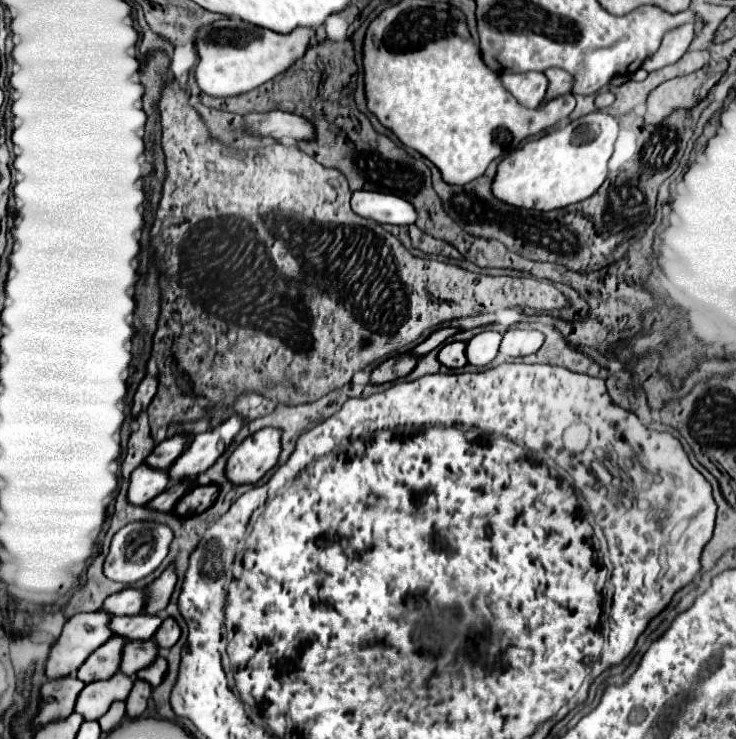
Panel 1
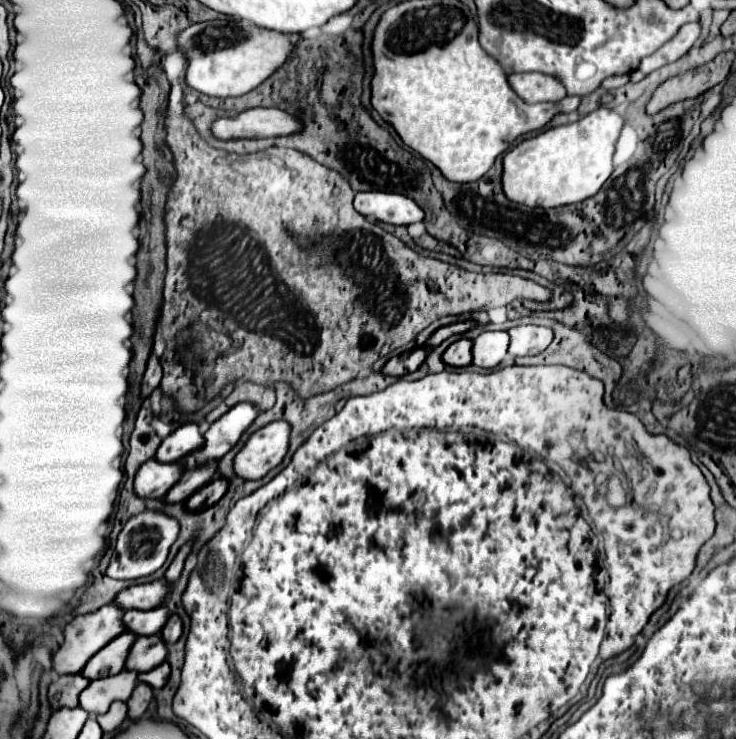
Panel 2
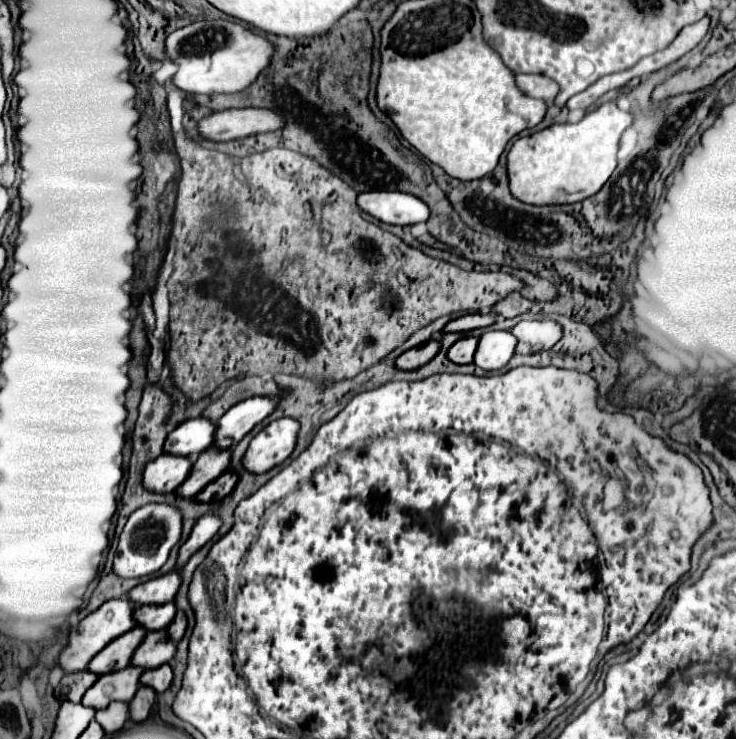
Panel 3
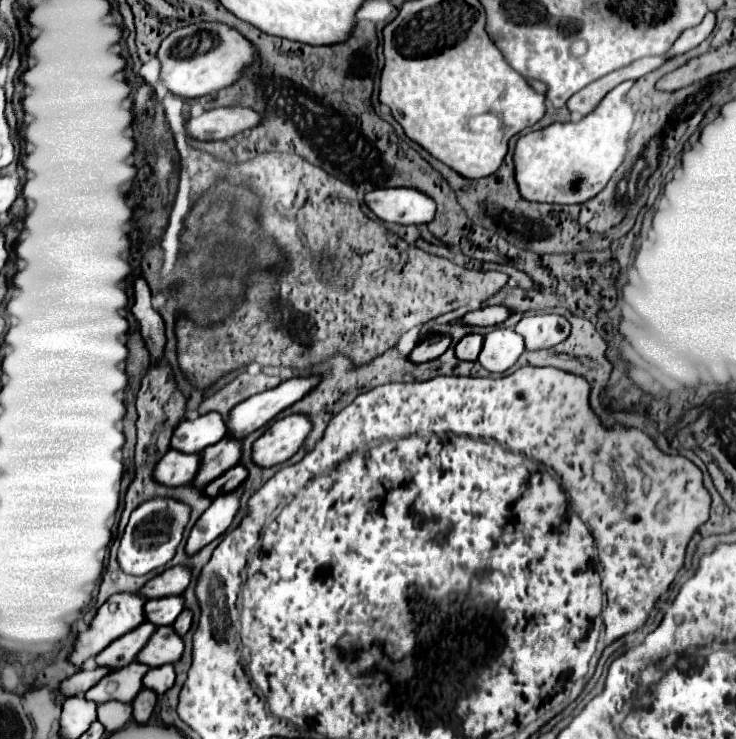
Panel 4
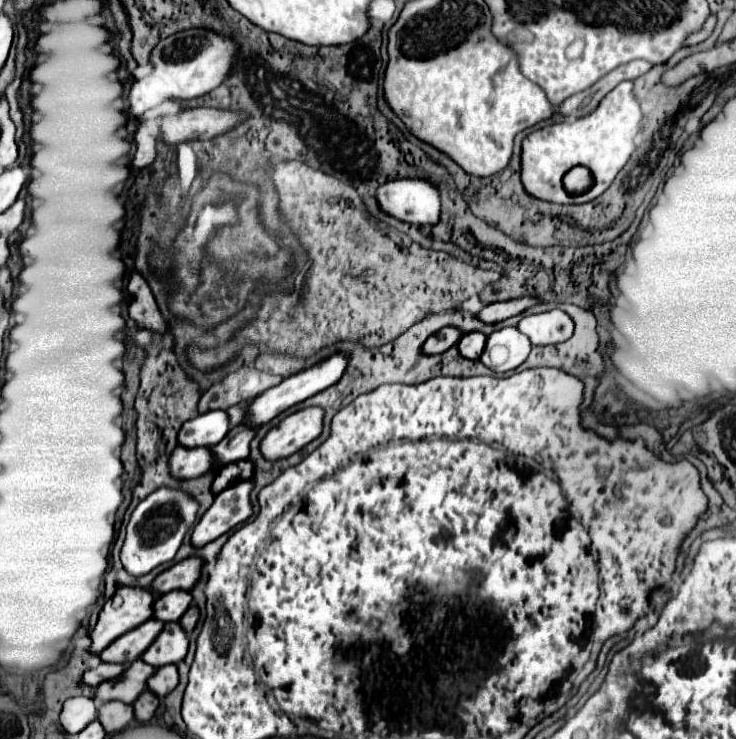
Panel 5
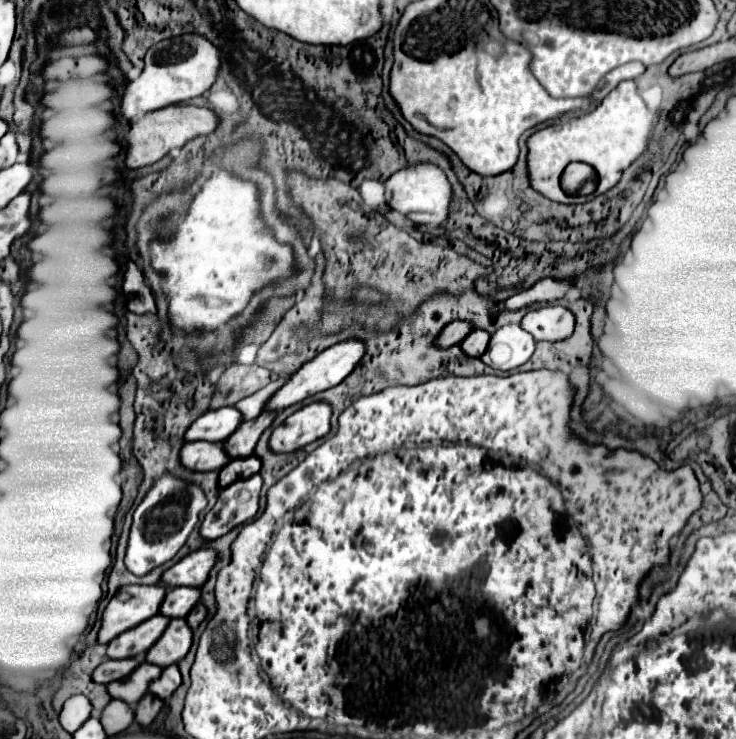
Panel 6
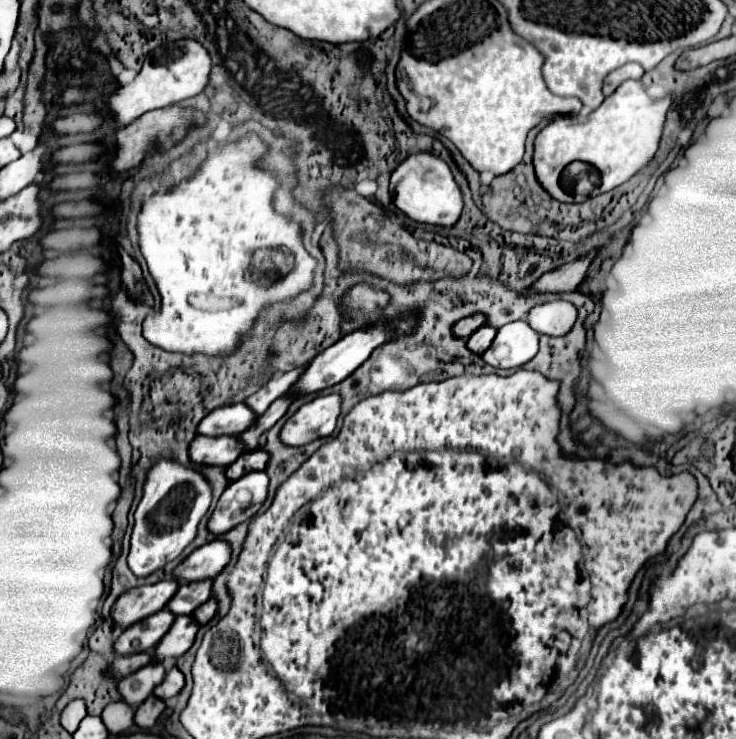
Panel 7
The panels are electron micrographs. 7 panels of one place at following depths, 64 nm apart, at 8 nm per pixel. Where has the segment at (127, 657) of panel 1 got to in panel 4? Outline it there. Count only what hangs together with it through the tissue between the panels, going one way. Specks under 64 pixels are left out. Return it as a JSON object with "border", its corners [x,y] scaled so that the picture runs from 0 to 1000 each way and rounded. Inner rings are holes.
{"border":[[[217,847],[212,853],[212,861],[201,866],[201,871],[196,874],[196,882],[190,882],[185,893],[196,896],[204,904],[215,904],[223,899],[242,896],[247,882],[250,882],[250,869],[236,853],[236,847]]]}

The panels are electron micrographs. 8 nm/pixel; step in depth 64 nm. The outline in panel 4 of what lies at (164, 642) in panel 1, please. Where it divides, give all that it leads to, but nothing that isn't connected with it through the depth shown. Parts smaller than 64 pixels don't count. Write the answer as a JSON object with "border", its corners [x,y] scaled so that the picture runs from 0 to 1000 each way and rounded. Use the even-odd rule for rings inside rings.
{"border":[[[250,825],[250,828],[239,836],[236,850],[239,850],[239,855],[245,855],[245,861],[247,861],[247,855],[255,855],[255,853],[258,853],[258,847],[261,847],[261,828],[258,828],[258,825]]]}

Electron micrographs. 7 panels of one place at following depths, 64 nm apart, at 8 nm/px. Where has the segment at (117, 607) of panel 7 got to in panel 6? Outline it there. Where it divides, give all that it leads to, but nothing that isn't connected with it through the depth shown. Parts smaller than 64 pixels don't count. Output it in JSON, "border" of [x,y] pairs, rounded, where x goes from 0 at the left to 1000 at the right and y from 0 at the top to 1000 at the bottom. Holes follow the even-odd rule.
{"border":[[[223,790],[163,796],[141,825],[141,842],[133,858],[133,869],[144,871],[168,853],[177,853],[190,842],[212,834],[226,801],[228,796]]]}

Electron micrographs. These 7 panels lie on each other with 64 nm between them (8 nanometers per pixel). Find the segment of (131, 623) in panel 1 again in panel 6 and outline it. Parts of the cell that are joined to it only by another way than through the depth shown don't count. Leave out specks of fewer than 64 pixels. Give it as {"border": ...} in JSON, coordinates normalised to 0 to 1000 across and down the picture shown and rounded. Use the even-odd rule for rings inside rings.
{"border":[[[231,796],[228,806],[223,809],[223,817],[217,820],[217,831],[228,836],[253,836],[255,828],[272,815],[274,796]]]}

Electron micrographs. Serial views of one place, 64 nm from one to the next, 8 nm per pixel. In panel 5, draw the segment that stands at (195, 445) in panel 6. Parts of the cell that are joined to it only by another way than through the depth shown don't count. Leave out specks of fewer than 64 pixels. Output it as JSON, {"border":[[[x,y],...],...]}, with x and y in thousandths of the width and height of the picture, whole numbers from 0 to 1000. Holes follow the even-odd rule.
{"border":[[[242,604],[239,612],[234,612],[231,633],[239,647],[266,647],[280,639],[293,636],[293,617],[285,606],[280,604],[266,604],[266,606],[253,606]]]}

